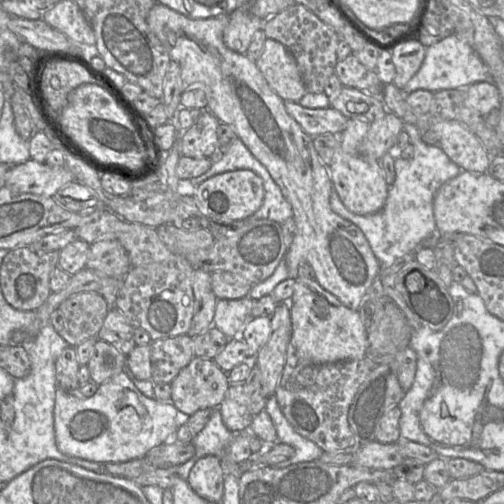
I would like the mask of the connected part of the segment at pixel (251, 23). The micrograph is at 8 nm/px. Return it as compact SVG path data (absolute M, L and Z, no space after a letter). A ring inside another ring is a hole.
M249 2L229 15L228 24L223 32L225 45L239 54L246 54L255 32L263 30L265 21L248 11Z

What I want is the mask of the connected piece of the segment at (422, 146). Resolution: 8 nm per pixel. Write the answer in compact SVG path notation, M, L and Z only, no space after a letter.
M404 123L403 130L409 136L414 155L411 159L395 159L395 181L389 187L386 203L380 211L357 215L344 206L334 187L330 195L331 209L361 229L381 267L390 267L396 259L416 252L426 237L438 231L433 212L434 196L445 182L463 171L438 145L425 143L416 125Z

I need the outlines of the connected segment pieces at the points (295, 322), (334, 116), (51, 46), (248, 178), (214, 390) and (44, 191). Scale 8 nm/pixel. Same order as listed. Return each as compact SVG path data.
M298 277L288 302L292 323L290 343L301 359L312 364L325 364L365 358L368 335L358 311L344 306L315 279Z
M285 101L287 112L311 137L324 133L342 133L348 124L348 118L332 108L306 108L297 101Z
M10 16L8 29L23 42L37 50L61 50L84 56L87 60L98 56L96 46L78 44L71 41L62 32L52 28L44 20L28 20Z
M234 170L212 176L200 183L193 194L201 214L221 223L230 223L252 215L262 206L264 196L263 181L251 170Z
M194 357L171 381L170 401L180 414L192 415L206 408L218 409L230 381L214 359Z
M30 159L9 169L5 186L17 192L53 197L74 180L73 173L67 167L51 167Z

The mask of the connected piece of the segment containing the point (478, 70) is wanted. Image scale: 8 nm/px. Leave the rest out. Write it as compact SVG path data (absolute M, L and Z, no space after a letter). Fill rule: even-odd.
M454 33L427 47L420 69L402 90L405 93L416 90L436 92L446 89L467 88L474 83L486 80L492 80L488 66L465 40Z

